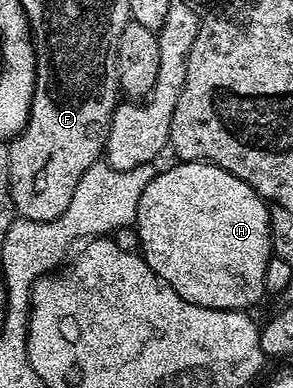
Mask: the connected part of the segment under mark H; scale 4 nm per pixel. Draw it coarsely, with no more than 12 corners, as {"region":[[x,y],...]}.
{"region":[[205,161],[139,199],[145,262],[208,309],[266,296],[268,204]]}

